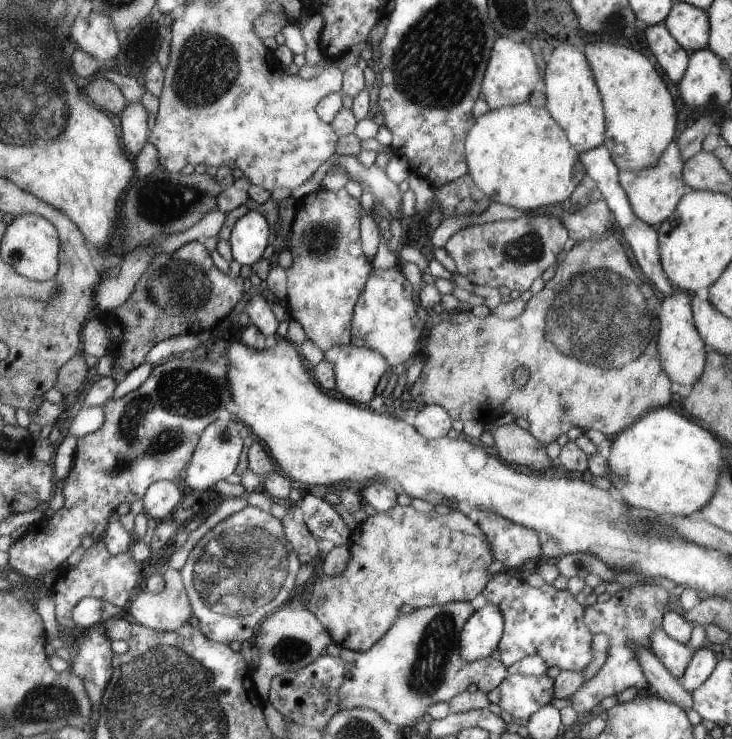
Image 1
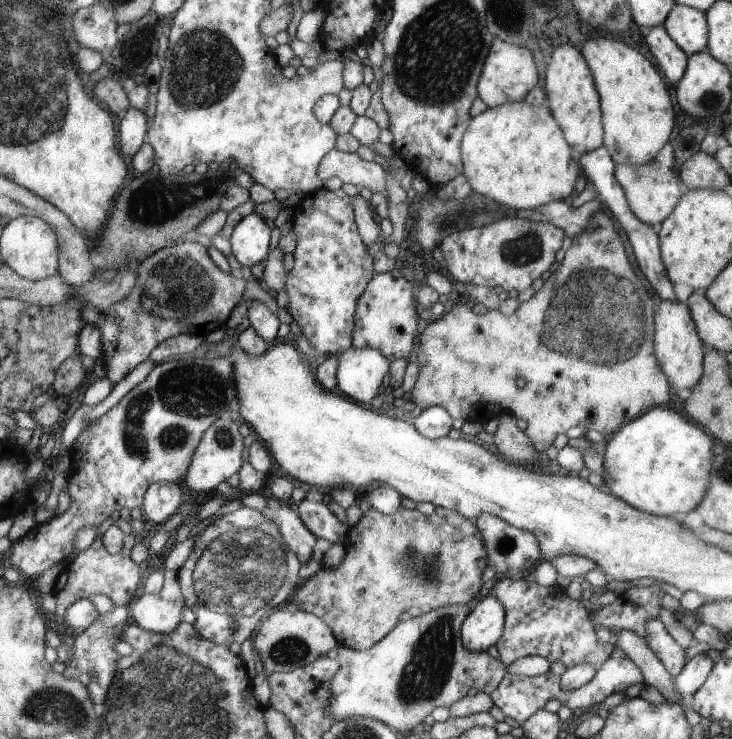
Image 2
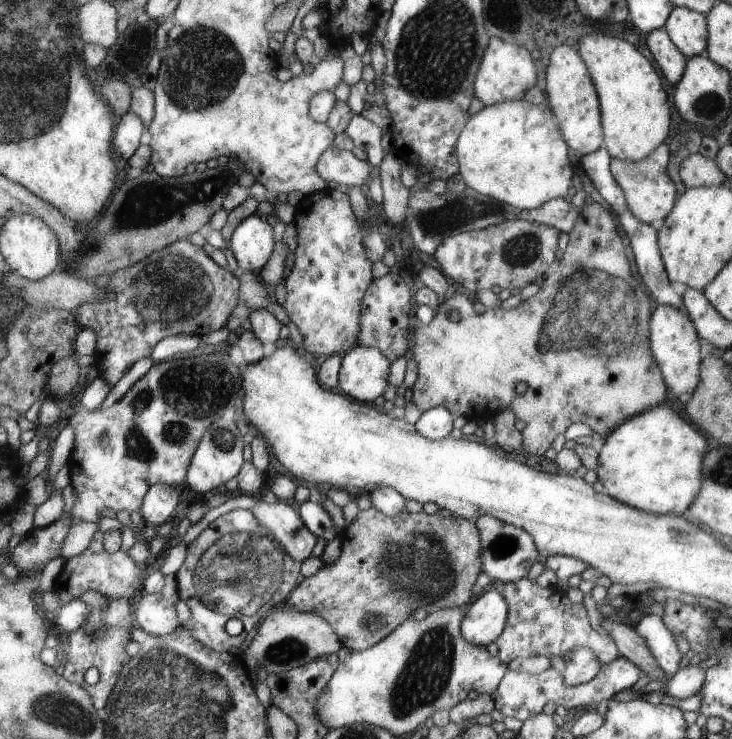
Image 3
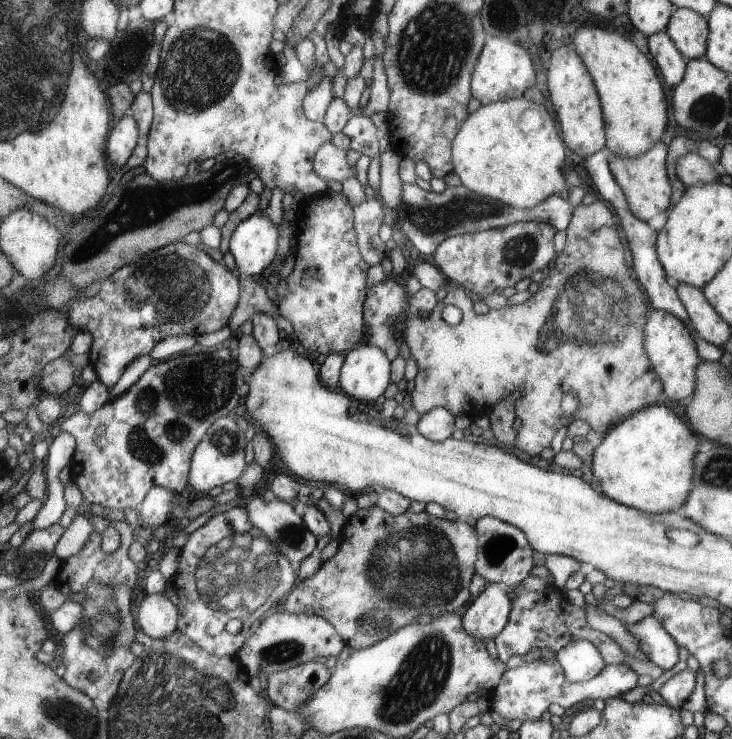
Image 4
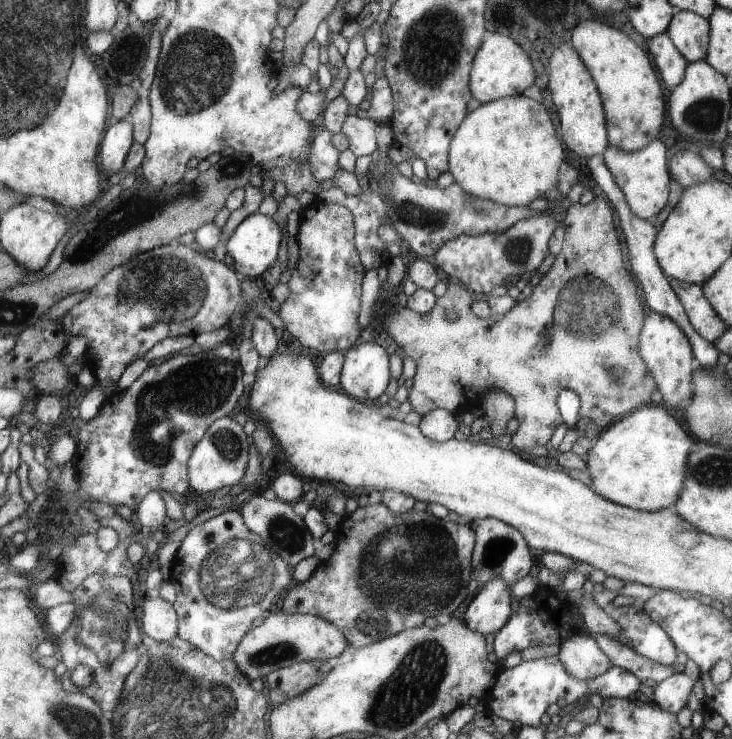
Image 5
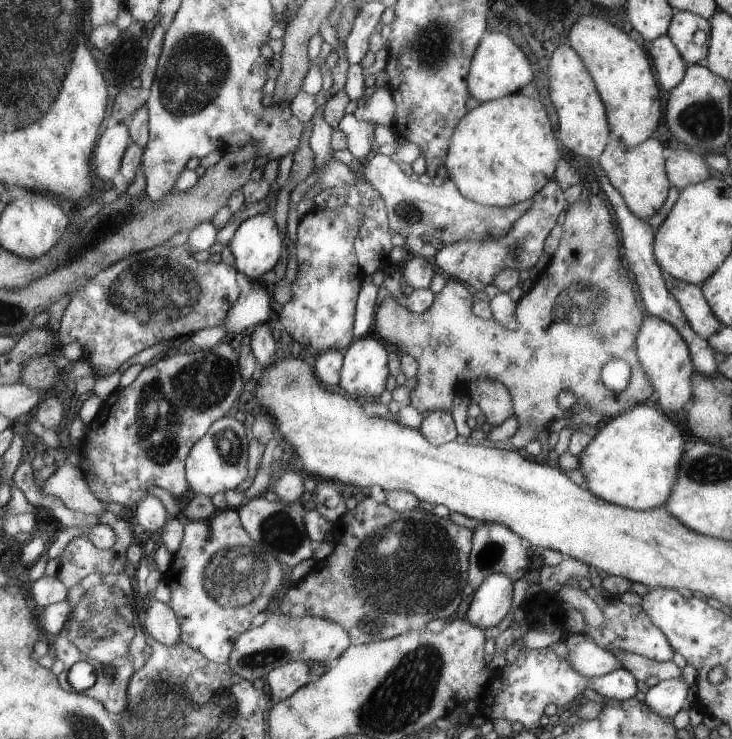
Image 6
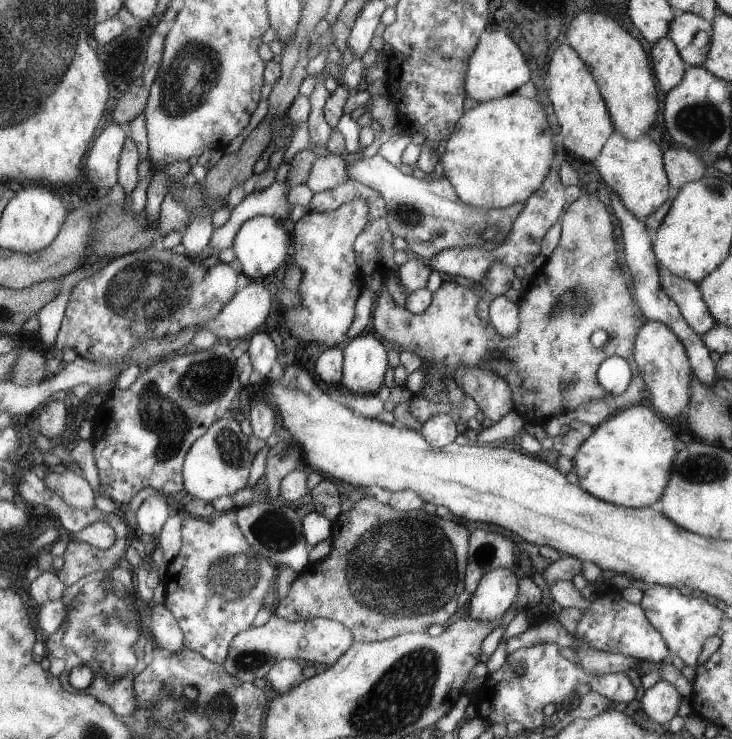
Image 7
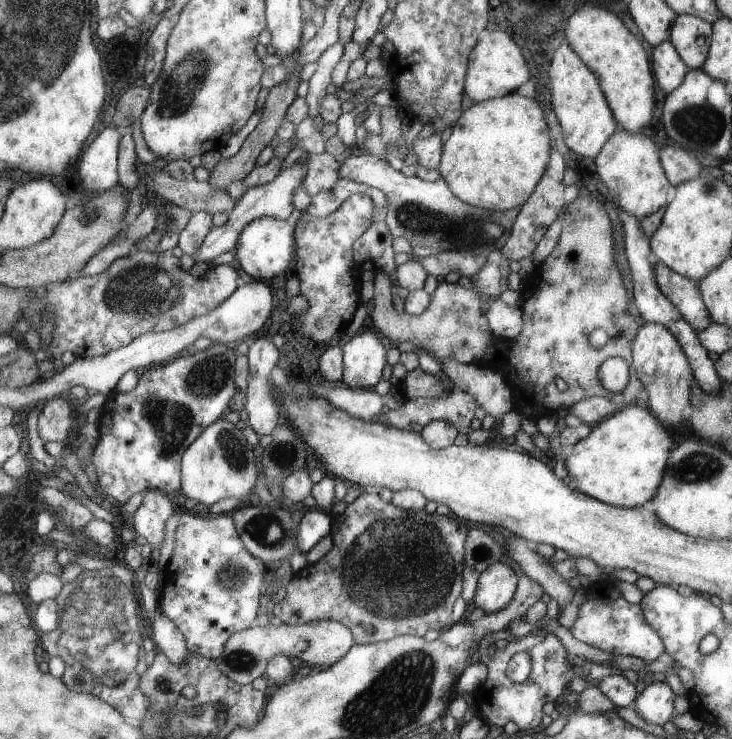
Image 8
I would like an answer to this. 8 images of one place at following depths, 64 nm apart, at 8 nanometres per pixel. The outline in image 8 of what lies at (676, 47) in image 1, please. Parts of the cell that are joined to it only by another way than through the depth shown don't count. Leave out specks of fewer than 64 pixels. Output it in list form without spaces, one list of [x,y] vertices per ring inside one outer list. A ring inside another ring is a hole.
[[[669,39],[662,40],[653,47],[651,60],[657,86],[663,90],[665,95],[684,82],[684,75],[687,74],[689,68],[681,60]]]

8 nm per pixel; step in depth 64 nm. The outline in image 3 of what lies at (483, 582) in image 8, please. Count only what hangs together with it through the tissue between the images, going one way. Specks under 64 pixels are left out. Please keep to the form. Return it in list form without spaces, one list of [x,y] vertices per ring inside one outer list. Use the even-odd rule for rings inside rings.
[[[489,590],[479,596],[469,606],[468,612],[464,615],[460,624],[461,634],[464,639],[472,645],[485,647],[491,642],[495,642],[505,628],[508,616],[508,604],[499,590]]]

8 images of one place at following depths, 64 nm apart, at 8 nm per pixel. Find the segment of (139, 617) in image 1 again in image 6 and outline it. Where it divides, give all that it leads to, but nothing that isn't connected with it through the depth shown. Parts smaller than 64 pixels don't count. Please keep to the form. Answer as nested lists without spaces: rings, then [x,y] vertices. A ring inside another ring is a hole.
[[[154,598],[146,599],[146,608],[143,616],[143,630],[158,643],[171,646],[180,640],[180,628],[175,613]]]

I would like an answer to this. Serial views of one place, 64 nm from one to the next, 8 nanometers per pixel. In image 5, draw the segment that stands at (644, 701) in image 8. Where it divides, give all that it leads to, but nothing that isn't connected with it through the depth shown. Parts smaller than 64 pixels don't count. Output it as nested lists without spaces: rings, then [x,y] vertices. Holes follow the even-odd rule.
[[[673,673],[658,682],[653,689],[653,701],[659,708],[674,715],[686,706],[687,696],[691,692],[693,682],[687,674]]]

